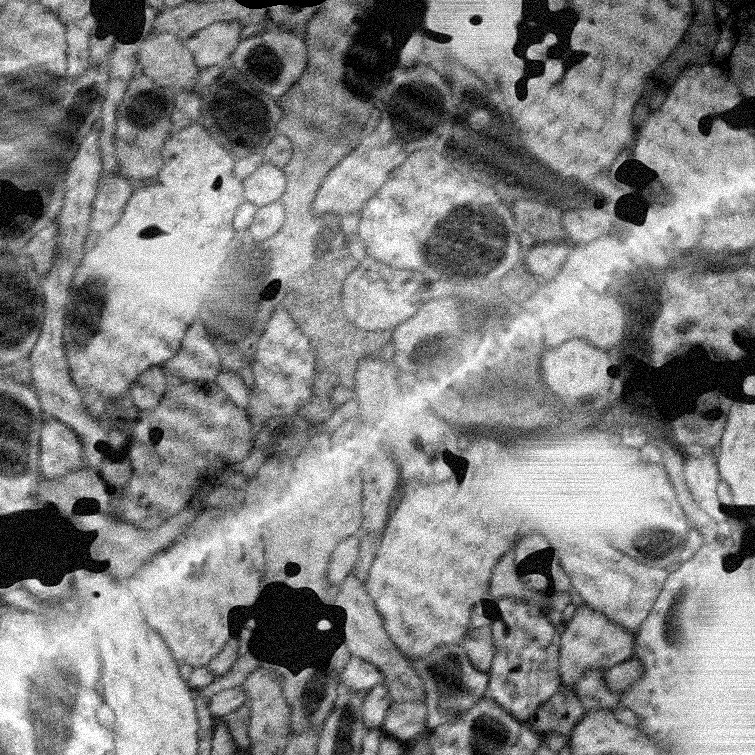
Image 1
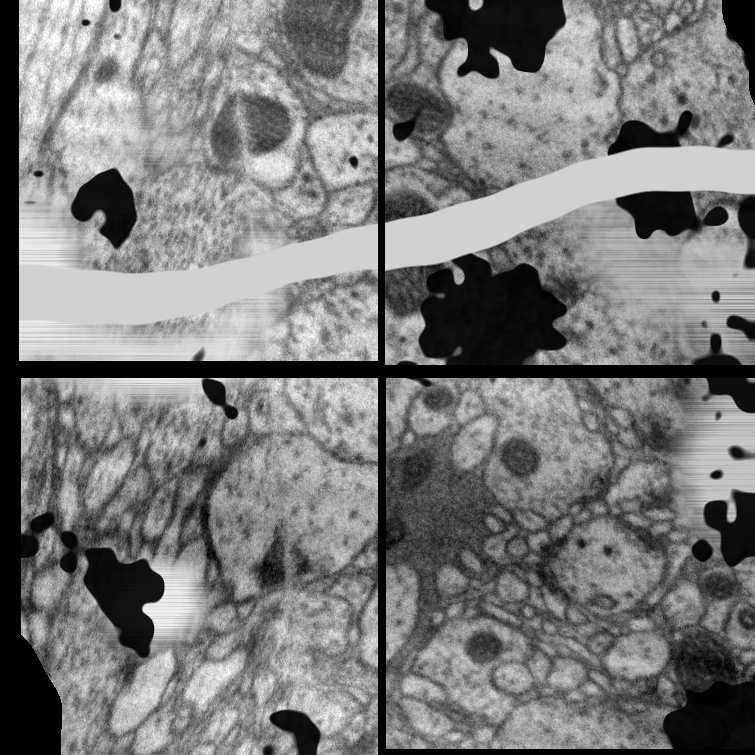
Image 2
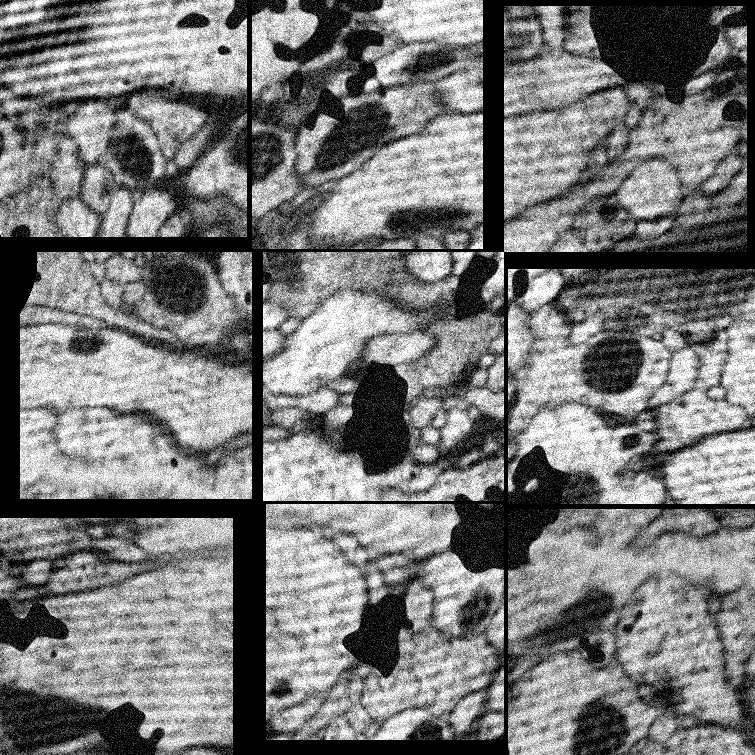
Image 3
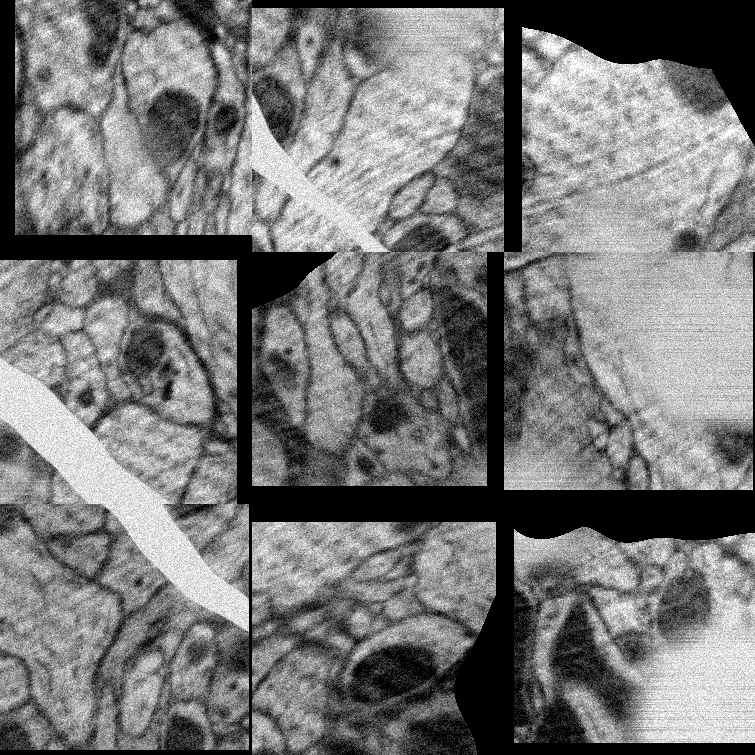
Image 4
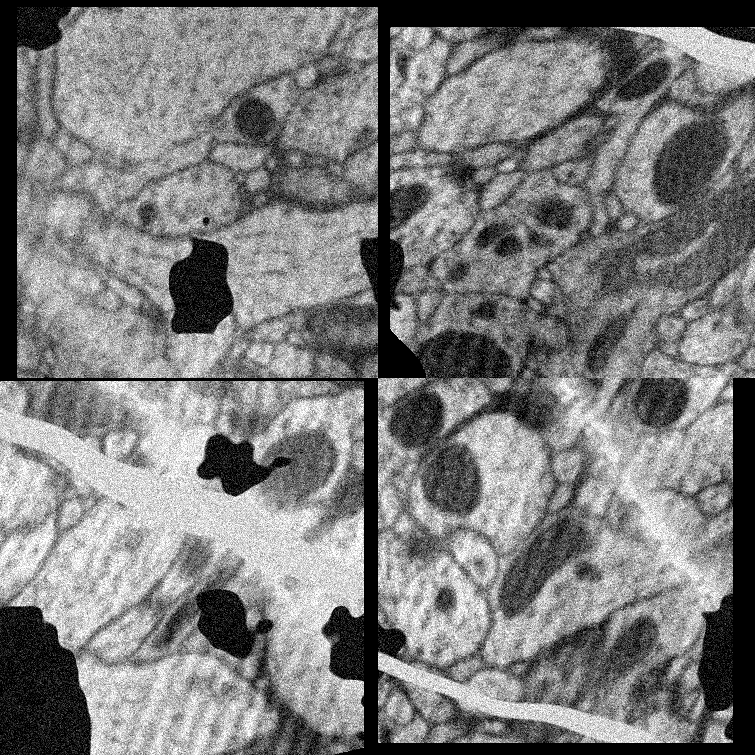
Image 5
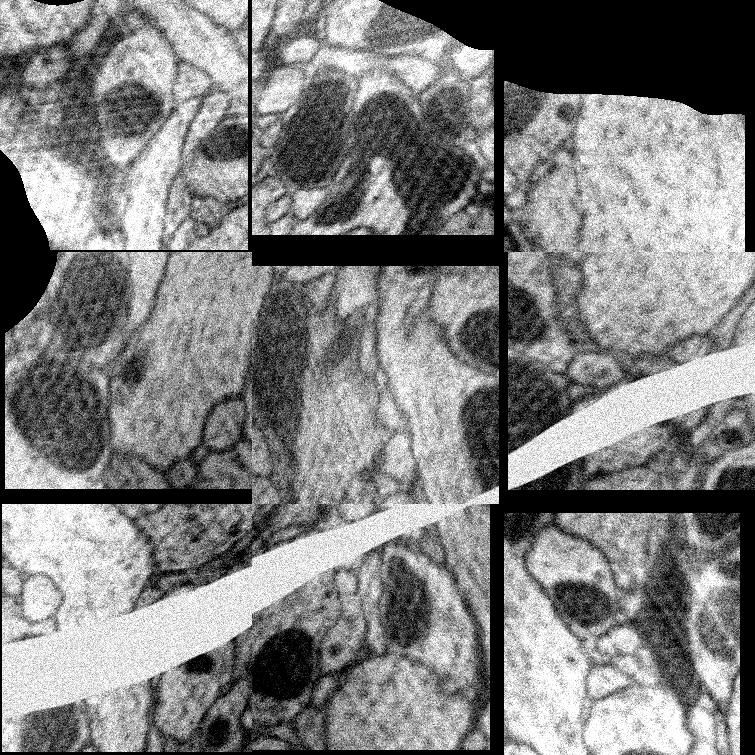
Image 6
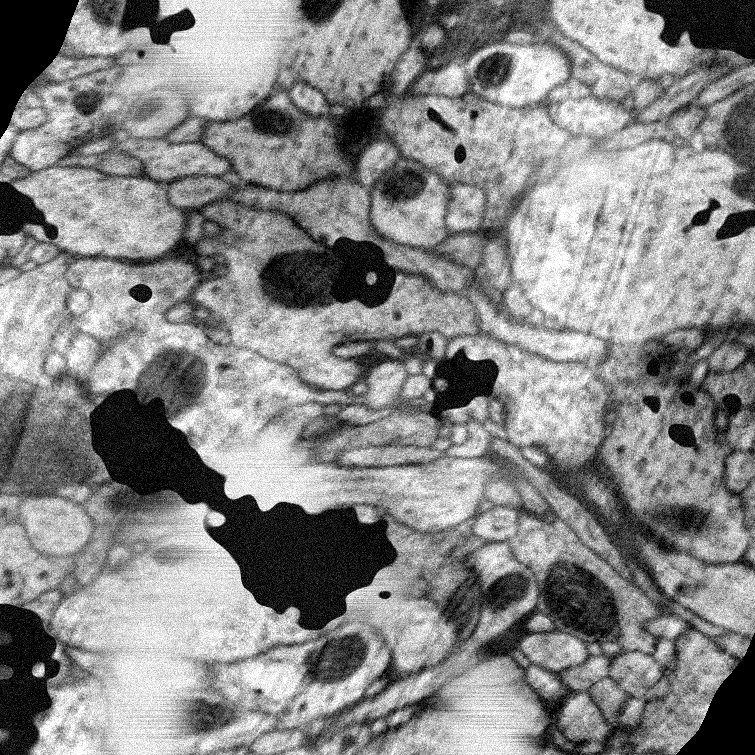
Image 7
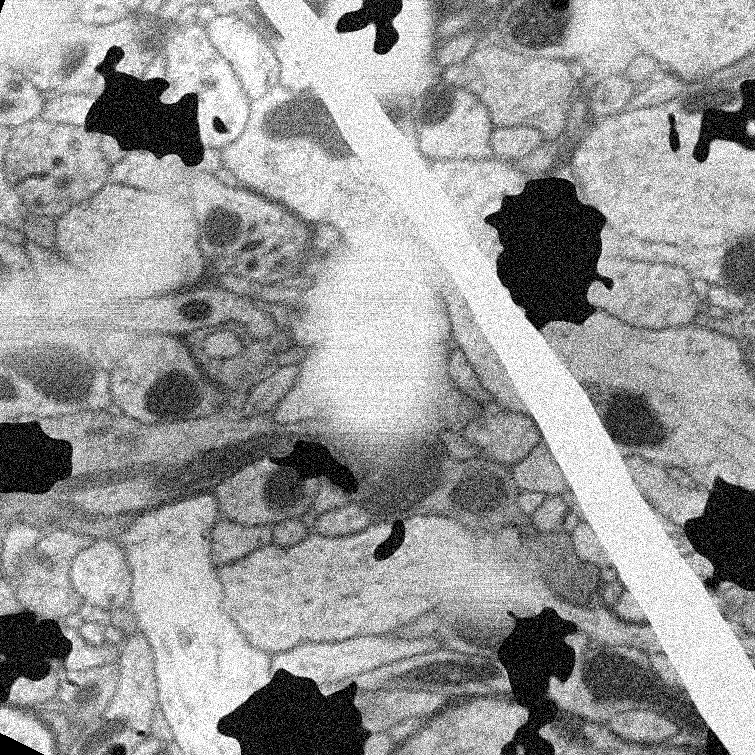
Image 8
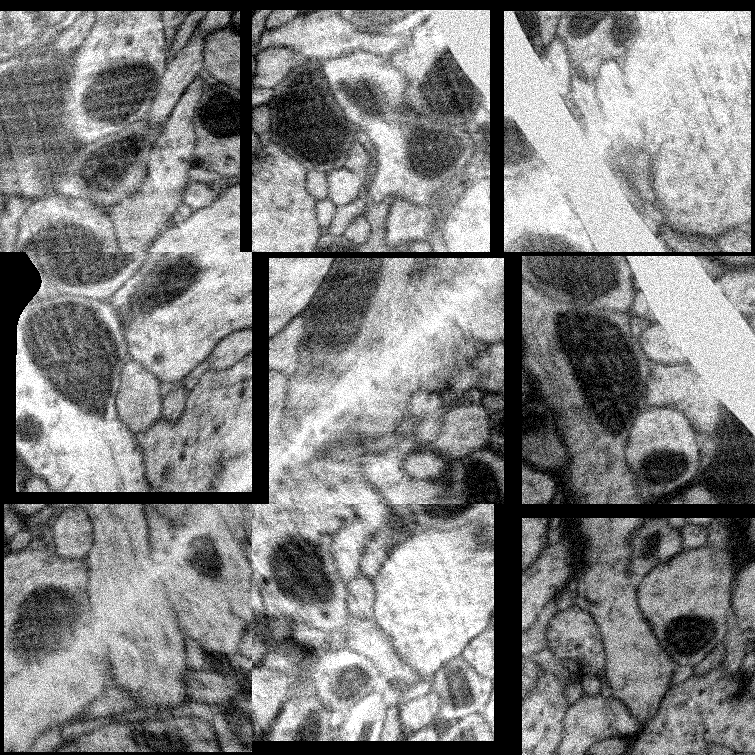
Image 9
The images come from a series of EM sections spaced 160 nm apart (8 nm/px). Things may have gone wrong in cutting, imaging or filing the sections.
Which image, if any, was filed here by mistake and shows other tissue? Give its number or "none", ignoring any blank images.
2

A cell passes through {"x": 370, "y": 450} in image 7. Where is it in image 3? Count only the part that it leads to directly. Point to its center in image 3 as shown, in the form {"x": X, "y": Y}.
{"x": 388, "y": 351}

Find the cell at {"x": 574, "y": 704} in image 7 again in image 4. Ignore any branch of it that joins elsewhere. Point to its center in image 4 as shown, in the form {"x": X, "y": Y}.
{"x": 285, "y": 359}

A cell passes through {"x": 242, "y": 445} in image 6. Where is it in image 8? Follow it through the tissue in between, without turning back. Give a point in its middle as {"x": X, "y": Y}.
{"x": 273, "y": 487}

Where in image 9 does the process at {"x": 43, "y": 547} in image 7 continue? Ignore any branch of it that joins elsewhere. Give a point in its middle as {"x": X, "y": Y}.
{"x": 74, "y": 531}

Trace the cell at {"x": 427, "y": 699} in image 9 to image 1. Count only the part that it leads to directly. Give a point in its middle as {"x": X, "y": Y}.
{"x": 406, "y": 721}

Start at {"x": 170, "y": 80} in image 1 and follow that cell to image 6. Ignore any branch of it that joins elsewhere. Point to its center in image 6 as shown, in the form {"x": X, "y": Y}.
{"x": 213, "y": 50}

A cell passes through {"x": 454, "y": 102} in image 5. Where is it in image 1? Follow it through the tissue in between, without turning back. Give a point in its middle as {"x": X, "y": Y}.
{"x": 436, "y": 554}

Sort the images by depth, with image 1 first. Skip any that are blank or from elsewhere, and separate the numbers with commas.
1, 9, 6, 4, 8, 5, 3, 7

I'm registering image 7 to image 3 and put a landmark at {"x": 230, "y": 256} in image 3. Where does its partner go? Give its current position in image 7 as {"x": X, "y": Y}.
{"x": 521, "y": 596}

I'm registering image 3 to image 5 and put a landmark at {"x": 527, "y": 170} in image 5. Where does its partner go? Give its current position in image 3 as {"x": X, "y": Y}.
{"x": 736, "y": 404}

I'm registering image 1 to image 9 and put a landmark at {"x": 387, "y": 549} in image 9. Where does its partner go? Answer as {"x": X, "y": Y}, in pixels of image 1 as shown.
{"x": 384, "y": 539}

